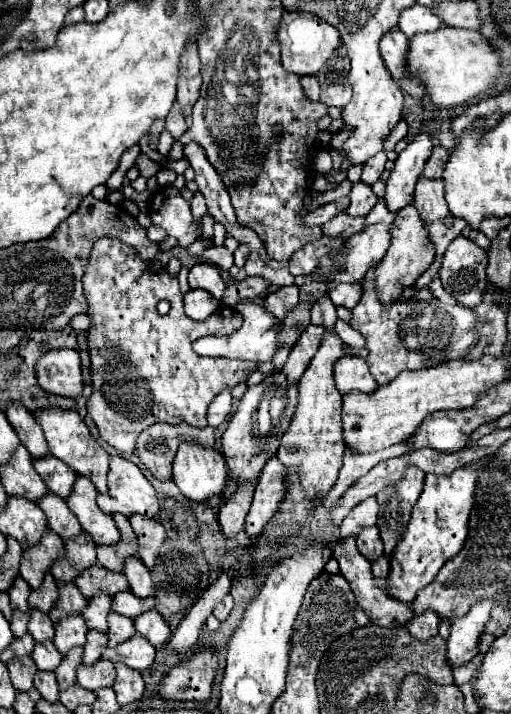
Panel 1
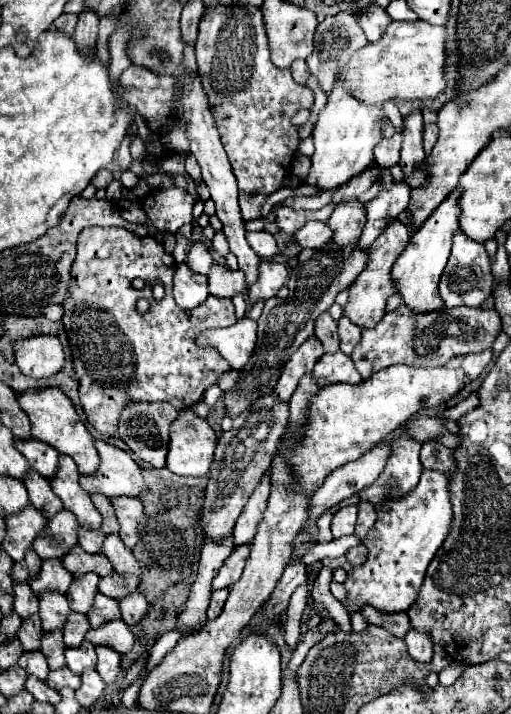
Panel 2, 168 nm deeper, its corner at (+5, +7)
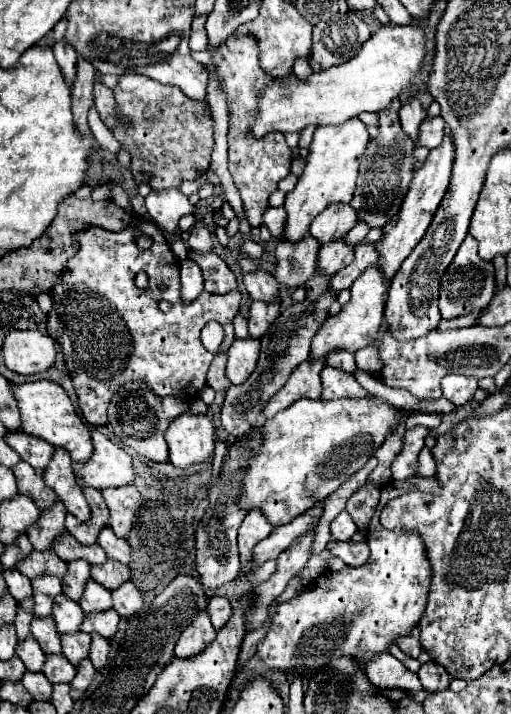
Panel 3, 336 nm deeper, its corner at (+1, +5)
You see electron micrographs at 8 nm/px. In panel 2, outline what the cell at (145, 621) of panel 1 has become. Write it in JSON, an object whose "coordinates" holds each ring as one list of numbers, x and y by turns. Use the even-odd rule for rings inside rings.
{"coordinates":[[134,591,134,595,120,599,120,613,126,625,136,625,144,617,146,609,148,609,148,601,140,591]]}

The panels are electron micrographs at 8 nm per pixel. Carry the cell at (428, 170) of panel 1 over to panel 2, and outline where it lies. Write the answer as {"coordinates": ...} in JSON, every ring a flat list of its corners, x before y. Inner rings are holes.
{"coordinates":[[426,123,424,125,424,151,426,153,432,151,436,139,438,139,438,127,436,127,436,123]]}

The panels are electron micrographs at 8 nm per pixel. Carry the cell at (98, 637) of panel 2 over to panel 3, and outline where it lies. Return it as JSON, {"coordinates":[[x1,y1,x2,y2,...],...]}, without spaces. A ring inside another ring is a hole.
{"coordinates":[[110,609,110,611,102,611,102,615,88,615,80,631,98,633,104,639,112,639,118,631,118,623,120,623,120,615,114,609]]}

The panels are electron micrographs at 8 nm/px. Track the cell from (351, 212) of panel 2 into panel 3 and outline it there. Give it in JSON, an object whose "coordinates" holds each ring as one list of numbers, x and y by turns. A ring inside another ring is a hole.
{"coordinates":[[340,237,320,247,316,267,322,269,326,275,334,275,342,267,346,267,352,259,354,259,354,245,346,243,346,239]]}

